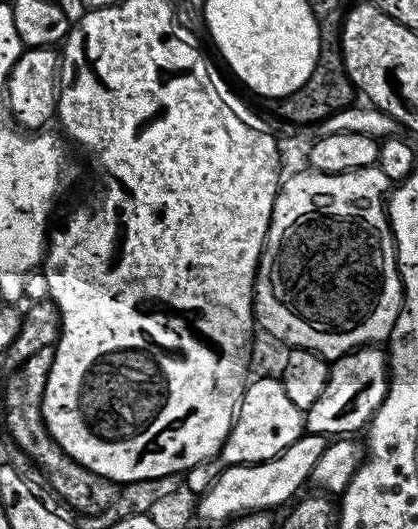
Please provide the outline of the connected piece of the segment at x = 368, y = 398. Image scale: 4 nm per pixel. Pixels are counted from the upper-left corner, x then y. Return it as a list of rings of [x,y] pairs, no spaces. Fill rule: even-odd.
[[[364,346],[357,348],[346,356],[339,357],[330,365],[325,382],[325,390],[321,390],[321,398],[313,402],[305,410],[305,428],[312,436],[326,436],[328,438],[343,438],[348,434],[355,434],[358,430],[366,429],[375,417],[375,412],[383,405],[383,399],[387,397],[387,386],[389,383],[389,360],[379,346]]]

